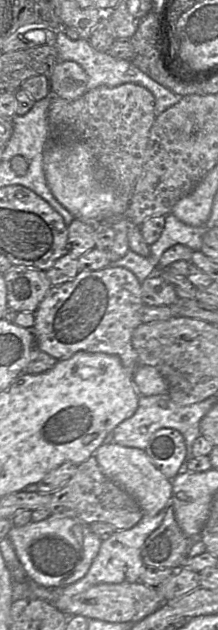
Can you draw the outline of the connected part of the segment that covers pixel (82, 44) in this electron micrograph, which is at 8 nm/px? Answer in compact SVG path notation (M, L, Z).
M63 28L57 29L56 31L55 49L57 53L57 61L74 61L84 69L88 77L87 90L100 86L115 87L125 83L133 83L146 88L155 98L156 117L178 103L183 97L151 79L134 66L130 60L116 59L107 52L97 51L86 39L80 38L78 40L70 40L63 32Z

